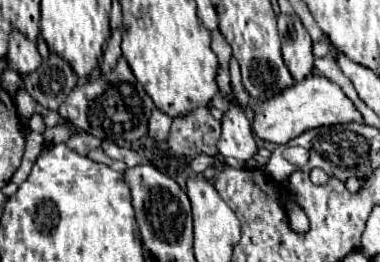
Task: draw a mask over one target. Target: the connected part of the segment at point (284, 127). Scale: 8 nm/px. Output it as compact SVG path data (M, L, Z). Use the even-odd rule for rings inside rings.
M308 75L306 79L286 87L278 95L262 101L254 107L254 121L252 131L262 141L270 141L276 145L286 145L290 139L302 135L306 129L322 127L322 125L336 125L336 123L350 123L362 121L360 113L352 105L352 101L342 93L342 89L320 75Z

